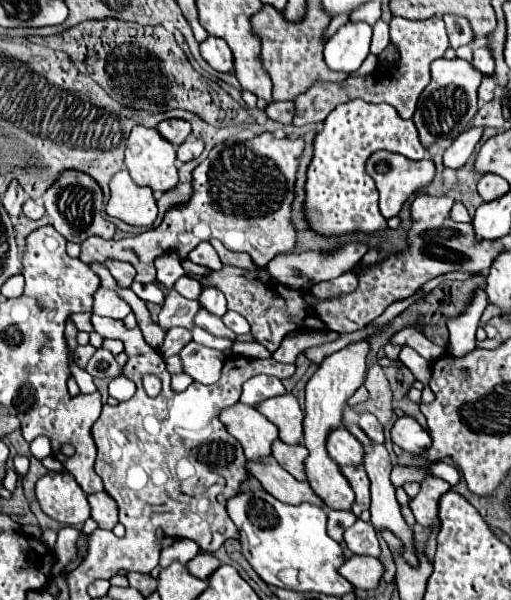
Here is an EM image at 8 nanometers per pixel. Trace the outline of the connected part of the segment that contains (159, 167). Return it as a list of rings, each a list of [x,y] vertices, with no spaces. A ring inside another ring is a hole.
[[[136,125],[126,141],[126,169],[138,185],[146,185],[154,191],[166,193],[168,189],[176,189],[178,185],[178,169],[176,169],[176,149],[170,145],[156,129],[146,129]]]

